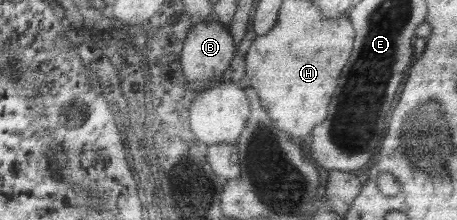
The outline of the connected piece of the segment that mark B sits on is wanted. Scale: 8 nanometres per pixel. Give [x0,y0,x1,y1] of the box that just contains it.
[179,18,235,92]

